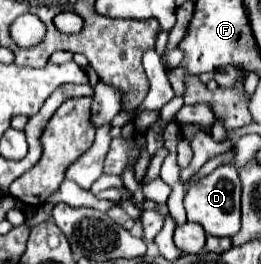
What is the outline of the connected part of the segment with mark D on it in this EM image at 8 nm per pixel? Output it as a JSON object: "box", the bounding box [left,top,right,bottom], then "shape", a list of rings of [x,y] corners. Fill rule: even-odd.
{"box":[184,164,240,236],"shape":[[[232,164],[218,166],[212,174],[200,178],[184,196],[184,208],[190,222],[202,224],[206,234],[234,236],[240,230],[240,176]]]}

